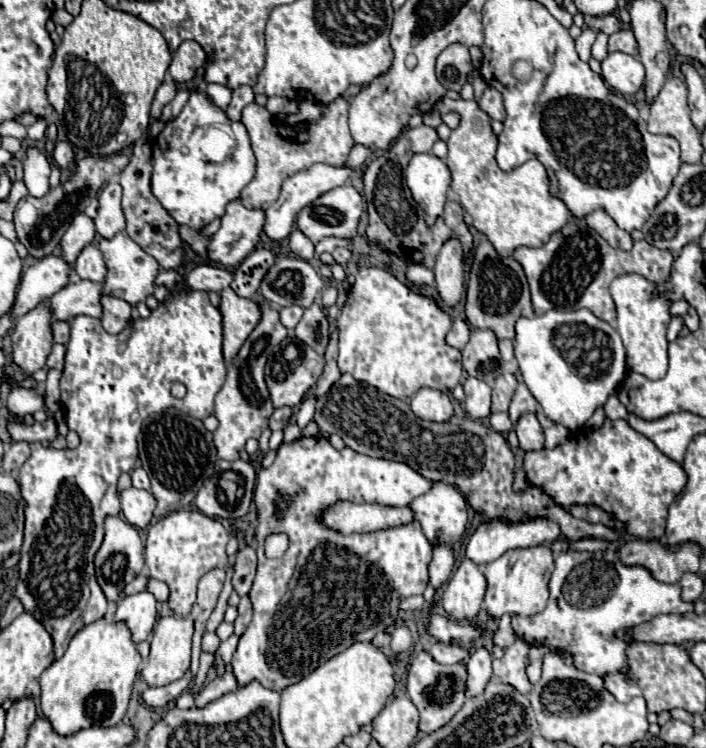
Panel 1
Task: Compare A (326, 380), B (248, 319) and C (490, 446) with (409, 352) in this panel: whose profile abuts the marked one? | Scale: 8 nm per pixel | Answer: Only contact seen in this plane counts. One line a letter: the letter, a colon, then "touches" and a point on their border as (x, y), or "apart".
A: touches (338, 348)
B: apart
C: touches (375, 387)

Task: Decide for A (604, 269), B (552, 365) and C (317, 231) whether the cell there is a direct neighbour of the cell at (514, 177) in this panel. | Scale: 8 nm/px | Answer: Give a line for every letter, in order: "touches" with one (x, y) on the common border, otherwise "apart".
A: touches (543, 243)
B: apart
C: apart

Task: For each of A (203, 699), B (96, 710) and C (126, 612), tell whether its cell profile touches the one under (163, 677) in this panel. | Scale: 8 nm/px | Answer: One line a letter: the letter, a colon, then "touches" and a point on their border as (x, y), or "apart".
A: apart
B: touches (141, 667)
C: touches (153, 627)

